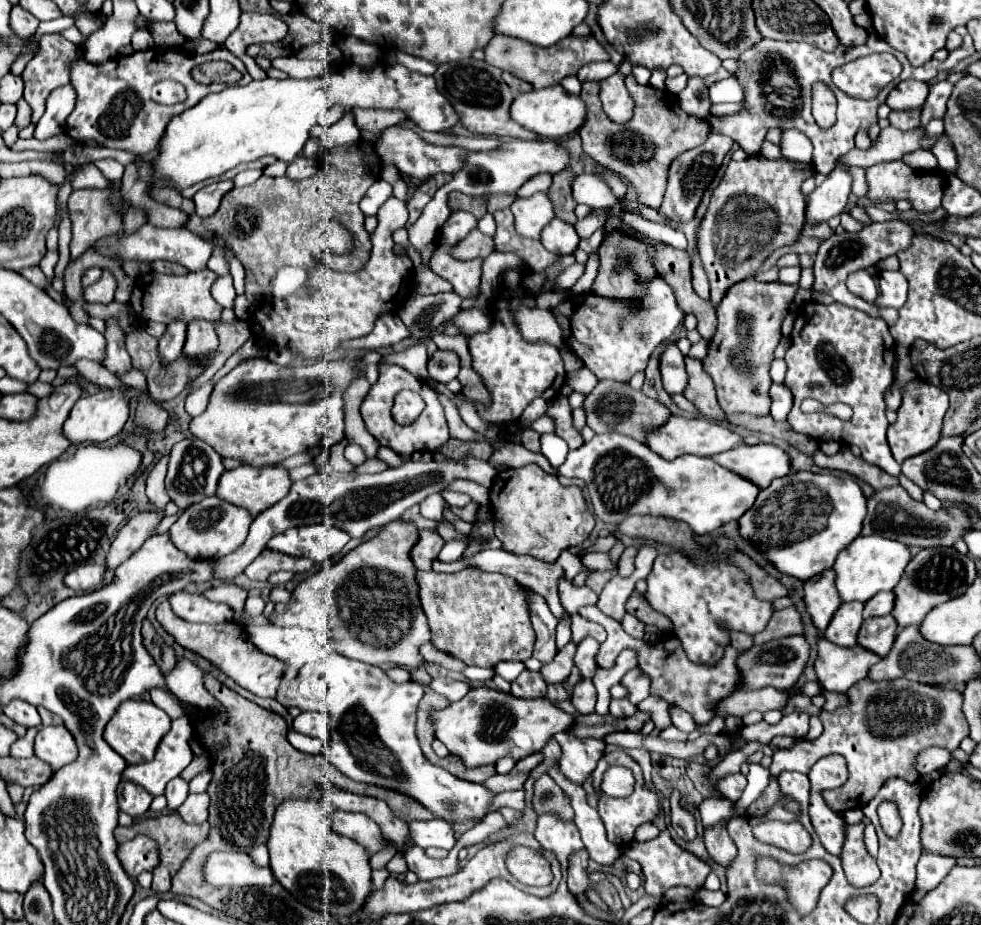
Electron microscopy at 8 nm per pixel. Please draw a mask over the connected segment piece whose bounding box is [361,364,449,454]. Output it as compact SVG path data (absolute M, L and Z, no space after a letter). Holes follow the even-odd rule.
M381 364L379 366L379 380L377 384L371 386L369 394L365 396L363 404L361 404L361 416L363 416L363 422L365 422L365 428L377 438L377 442L381 446L387 446L391 448L393 452L397 454L413 454L413 452L433 452L435 448L443 446L447 440L449 440L449 428L447 428L447 420L445 420L445 414L443 414L443 406L437 398L437 394L429 388L427 382L421 382L419 378L415 378L411 372L407 372L405 368L397 366L397 364ZM399 390L413 390L413 392L419 392L423 396L423 400L427 402L423 414L413 422L413 424L407 424L407 426L401 426L401 424L395 424L395 420L391 418L391 406L393 406L393 396L399 392Z

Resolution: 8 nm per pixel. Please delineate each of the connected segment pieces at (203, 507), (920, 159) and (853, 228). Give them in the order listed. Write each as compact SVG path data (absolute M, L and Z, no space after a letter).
M211 496L189 506L171 526L169 534L173 544L193 558L217 558L217 556L221 558L235 552L245 542L251 522L253 516L245 508L229 504L217 496Z
M919 149L903 156L903 162L914 170L931 171L937 166L937 159L930 150Z
M847 211L840 215L840 224L846 232L851 233L857 233L865 227L861 222L852 218Z

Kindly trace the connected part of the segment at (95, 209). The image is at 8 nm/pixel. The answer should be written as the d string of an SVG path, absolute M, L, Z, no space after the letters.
M73 190L67 200L73 238L69 244L71 260L79 258L101 238L117 234L123 226L121 212L107 202L109 190Z

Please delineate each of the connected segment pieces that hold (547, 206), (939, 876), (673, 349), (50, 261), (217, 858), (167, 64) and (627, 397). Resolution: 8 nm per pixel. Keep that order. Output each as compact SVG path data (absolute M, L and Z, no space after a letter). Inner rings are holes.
M537 192L531 198L517 198L511 204L515 216L515 230L521 236L539 240L541 230L555 218L553 202L545 192Z
M923 852L917 864L917 890L933 890L943 880L943 876L955 866L955 858Z
M669 342L659 356L659 372L663 380L663 388L669 394L681 394L687 386L687 372L685 372L685 362L683 354L677 348L675 342Z
M48 250L43 260L41 260L39 267L46 275L47 279L52 282L54 278L54 268L59 260L59 254L57 251Z
M213 852L205 862L205 878L213 886L271 886L275 876L269 866L257 866L245 852Z
M151 48L145 52L133 52L129 56L119 56L103 64L89 64L85 60L79 60L71 68L71 84L77 90L77 104L75 104L75 110L67 116L65 132L73 134L73 138L79 144L93 140L105 148L125 150L125 152L133 152L139 156L151 156L157 150L159 140L173 116L195 106L201 98L223 90L223 84L199 84L191 76L191 70L195 66L203 62L211 62L211 60L229 62L233 68L237 68L243 74L241 78L243 84L249 84L253 80L247 68L243 66L243 62L225 48L219 48L203 56L187 54L179 48ZM161 80L181 82L187 90L187 100L173 104L173 106L163 106L151 100L147 96L147 88Z
M621 382L597 384L593 388L593 392L587 394L583 408L587 412L587 424L597 434L619 432L619 434L635 438L643 444L645 444L645 432L651 432L653 428L659 428L671 416L671 412L663 404L659 404L653 398L647 398L641 390L633 390L629 384L621 384Z

